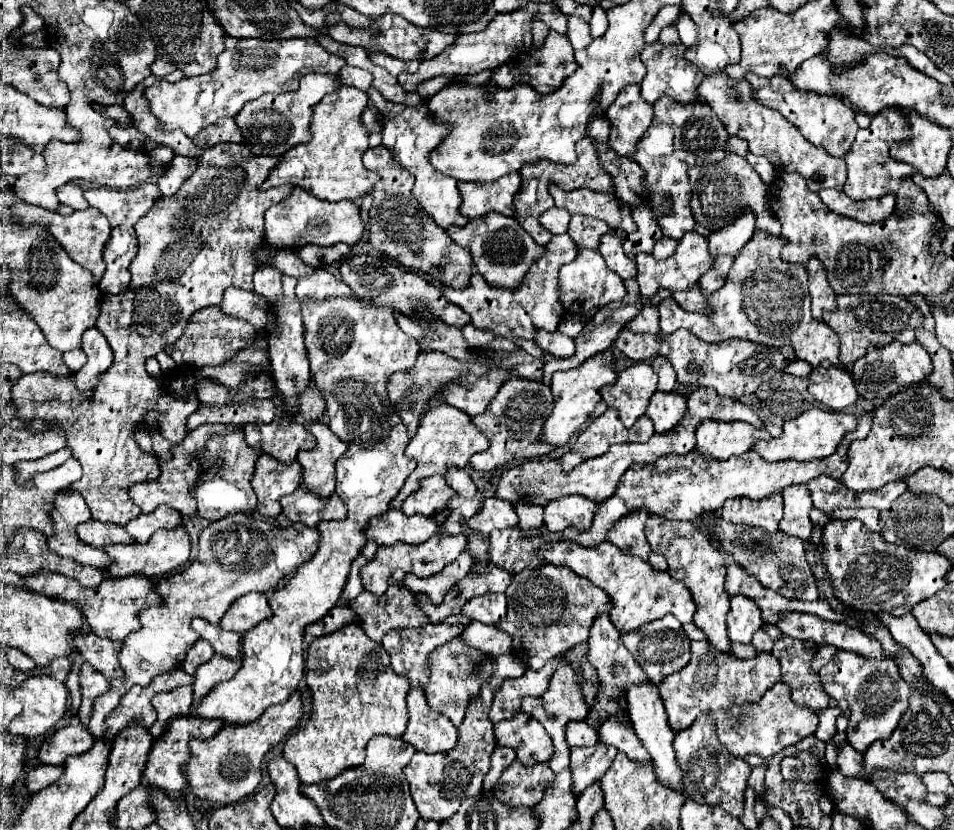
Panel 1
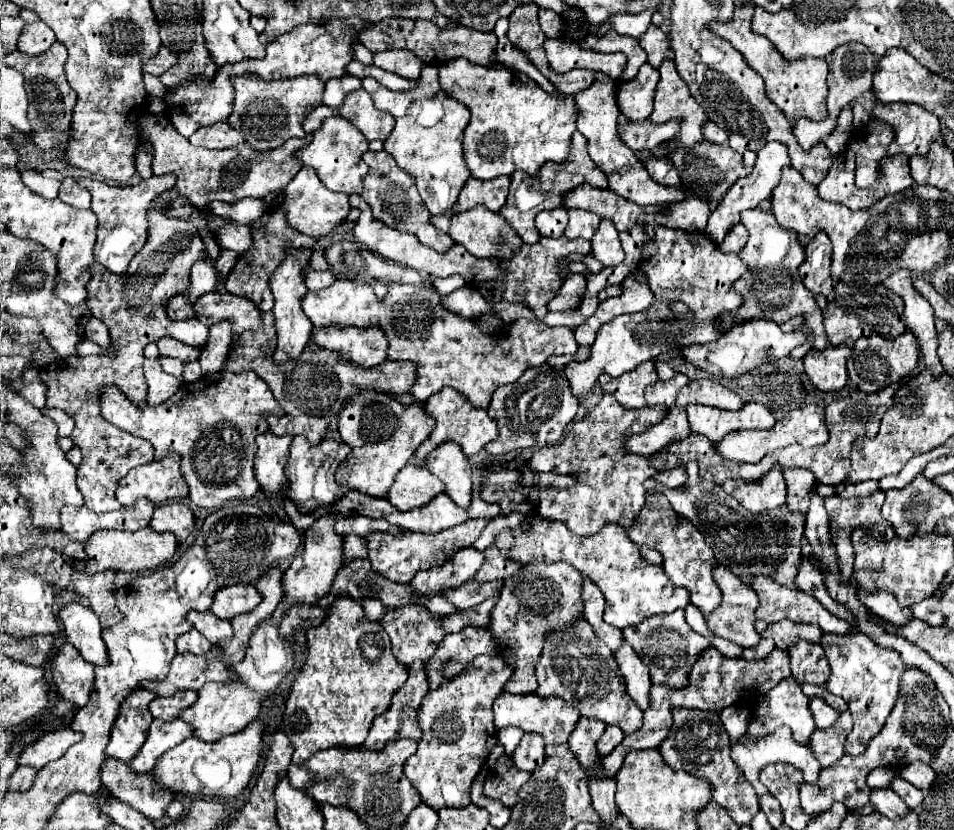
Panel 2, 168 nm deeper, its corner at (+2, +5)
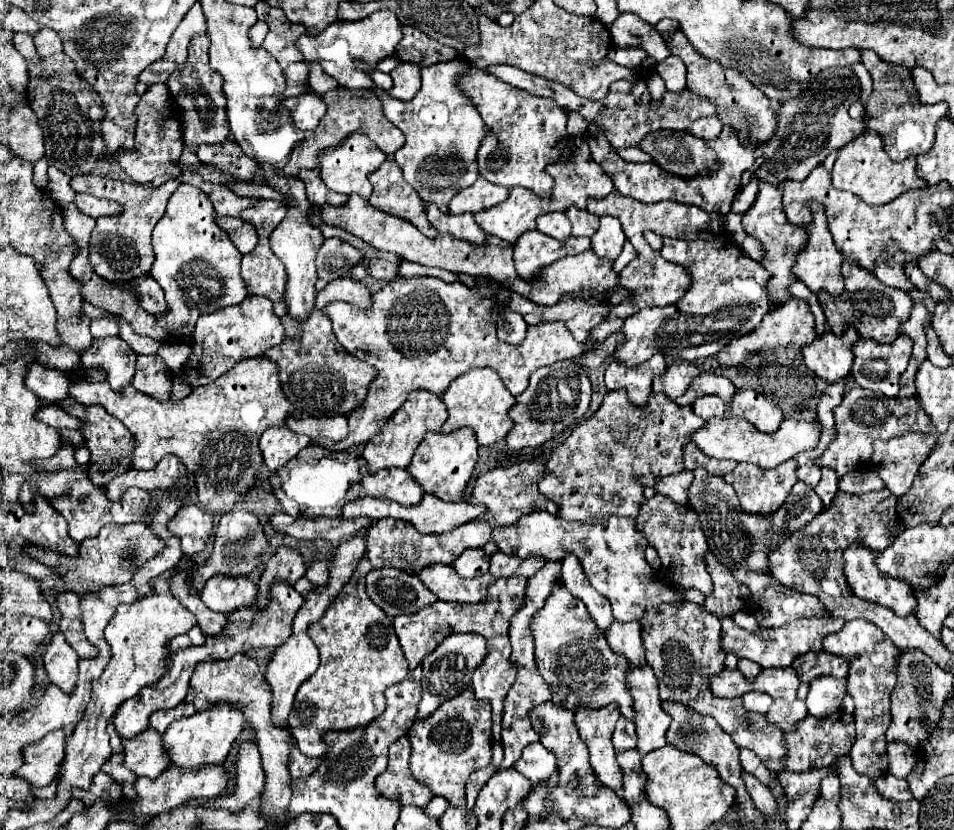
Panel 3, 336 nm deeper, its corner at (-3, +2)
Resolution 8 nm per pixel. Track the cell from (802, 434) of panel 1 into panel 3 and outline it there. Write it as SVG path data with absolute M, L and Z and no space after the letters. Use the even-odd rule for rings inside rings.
M711 419L699 431L693 433L691 441L701 447L701 451L715 459L733 459L753 463L763 469L777 467L779 463L795 457L801 451L815 449L819 443L819 421L801 421L801 419L783 419L781 427L775 433L755 431L745 419Z

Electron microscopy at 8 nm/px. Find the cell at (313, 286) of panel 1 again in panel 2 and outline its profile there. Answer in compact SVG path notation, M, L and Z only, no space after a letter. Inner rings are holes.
M338 280L334 286L322 292L308 292L302 308L316 328L324 326L354 326L354 328L380 328L388 338L388 360L410 360L416 364L416 382L410 388L410 396L426 402L444 386L452 386L474 406L486 408L490 394L504 384L516 382L524 370L532 366L542 366L552 354L574 356L578 344L574 340L572 328L546 326L540 330L534 324L526 324L520 330L522 340L518 342L496 342L496 336L486 334L478 328L478 320L468 320L464 316L446 312L442 300L434 286L418 288L412 284L390 284L386 296L376 298L374 290L366 282Z

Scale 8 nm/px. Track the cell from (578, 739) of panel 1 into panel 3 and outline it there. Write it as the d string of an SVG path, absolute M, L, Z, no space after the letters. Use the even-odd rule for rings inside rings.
M603 707L601 711L575 711L575 723L581 741L589 749L589 763L601 785L617 791L623 785L621 767L617 765L611 733L619 719L617 707Z

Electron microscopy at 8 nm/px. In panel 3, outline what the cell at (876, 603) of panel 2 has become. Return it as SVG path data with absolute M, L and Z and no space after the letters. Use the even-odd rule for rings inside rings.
M851 545L845 553L843 553L843 559L845 559L845 577L847 577L847 583L851 587L851 591L859 597L859 599L865 599L865 601L871 601L871 603L877 603L877 605L883 605L887 609L891 609L895 615L899 617L905 617L905 615L911 615L917 607L917 599L913 595L913 589L909 587L907 581L901 581L901 579L893 579L885 573L881 573L877 567L875 567L875 551L869 549L869 547L863 547L863 545Z

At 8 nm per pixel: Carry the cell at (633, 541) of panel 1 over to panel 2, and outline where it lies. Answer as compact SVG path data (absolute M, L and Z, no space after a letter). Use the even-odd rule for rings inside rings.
M604 394L598 406L576 422L564 440L554 446L544 446L534 452L530 468L534 472L556 472L576 476L576 484L570 488L543 487L540 490L538 514L546 520L564 522L574 534L590 536L602 530L604 524L616 522L624 528L630 528L636 514L644 506L646 490L644 480L654 474L650 458L630 454L622 444L632 436L646 432L652 424L666 418L668 408L650 408L640 410L622 408L614 396Z

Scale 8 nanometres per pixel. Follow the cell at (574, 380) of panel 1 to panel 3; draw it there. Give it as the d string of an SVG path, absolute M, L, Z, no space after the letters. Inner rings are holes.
M663 237L661 257L681 265L691 277L691 287L673 305L643 309L625 319L623 341L615 349L615 361L625 367L635 367L655 353L663 353L669 361L697 361L711 357L731 343L731 339L751 333L771 309L765 293L765 283L771 275L727 237L715 237L711 241Z

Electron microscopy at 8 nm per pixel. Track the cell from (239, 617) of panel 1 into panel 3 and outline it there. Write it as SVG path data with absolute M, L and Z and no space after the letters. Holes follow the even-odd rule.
M215 575L207 581L207 587L201 591L203 603L217 613L233 613L243 607L251 607L257 599L257 585L247 577L223 577Z

